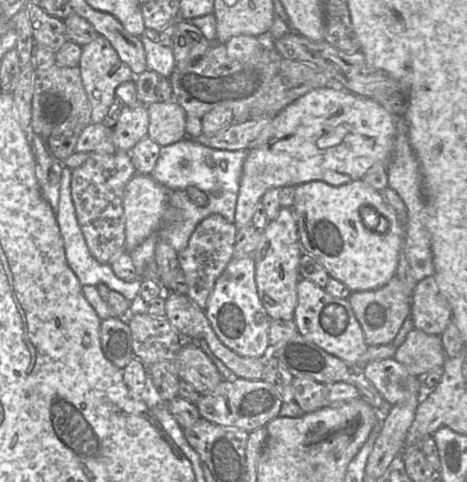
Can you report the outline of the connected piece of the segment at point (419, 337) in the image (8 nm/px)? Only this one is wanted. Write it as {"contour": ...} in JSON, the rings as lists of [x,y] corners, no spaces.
{"contour":[[[413,329],[397,348],[394,359],[416,377],[423,378],[436,368],[444,368],[447,356],[441,337]]]}

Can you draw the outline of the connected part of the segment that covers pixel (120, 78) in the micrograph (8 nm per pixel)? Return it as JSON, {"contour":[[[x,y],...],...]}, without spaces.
{"contour":[[[101,35],[82,47],[78,68],[91,105],[91,123],[101,124],[110,106],[116,99],[116,89],[122,83],[133,79],[134,74],[130,67],[120,60],[117,52],[109,41]]]}

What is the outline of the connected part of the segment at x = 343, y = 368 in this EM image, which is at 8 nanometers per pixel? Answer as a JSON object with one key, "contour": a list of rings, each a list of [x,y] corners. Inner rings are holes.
{"contour":[[[296,333],[285,342],[281,342],[272,349],[272,357],[276,357],[285,369],[294,377],[312,378],[317,382],[335,383],[346,382],[355,386],[360,396],[378,412],[379,421],[383,421],[392,407],[366,378],[362,365],[351,365],[340,358],[326,352],[301,334]]]}

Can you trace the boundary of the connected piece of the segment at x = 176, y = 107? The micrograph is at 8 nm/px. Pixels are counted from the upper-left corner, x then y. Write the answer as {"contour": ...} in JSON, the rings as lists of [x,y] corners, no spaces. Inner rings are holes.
{"contour":[[[174,100],[146,105],[149,114],[148,135],[162,146],[189,138],[185,110]]]}

